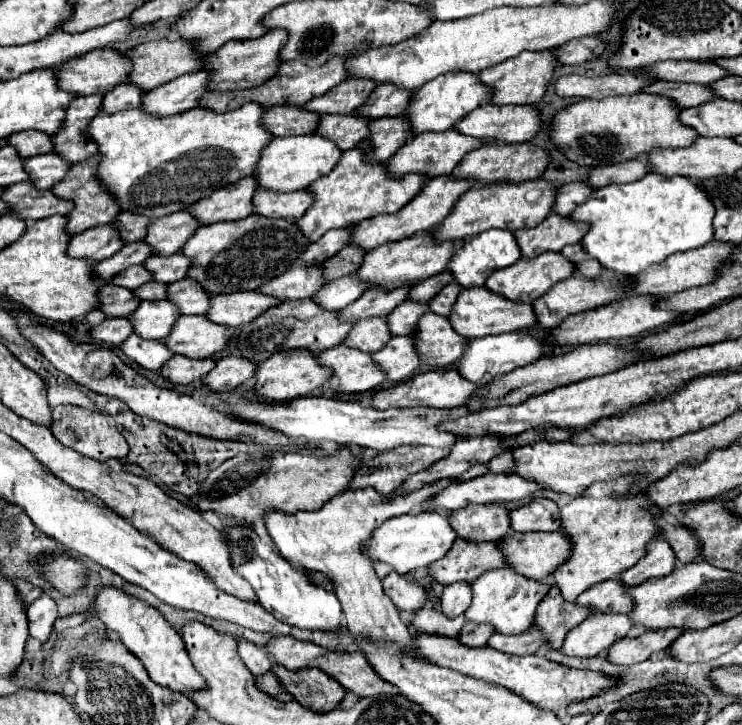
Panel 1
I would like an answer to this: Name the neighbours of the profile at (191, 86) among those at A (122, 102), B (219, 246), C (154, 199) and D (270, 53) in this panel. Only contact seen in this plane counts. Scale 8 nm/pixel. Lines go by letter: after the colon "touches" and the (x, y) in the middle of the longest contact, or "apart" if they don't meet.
A: touches (142, 99)
B: apart
C: touches (167, 115)
D: touches (211, 77)

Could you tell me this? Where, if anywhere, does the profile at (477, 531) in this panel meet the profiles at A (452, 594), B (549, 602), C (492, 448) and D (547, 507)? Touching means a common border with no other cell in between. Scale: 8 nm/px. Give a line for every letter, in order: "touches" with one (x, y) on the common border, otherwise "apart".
A: apart
B: apart
C: apart
D: touches (509, 520)

